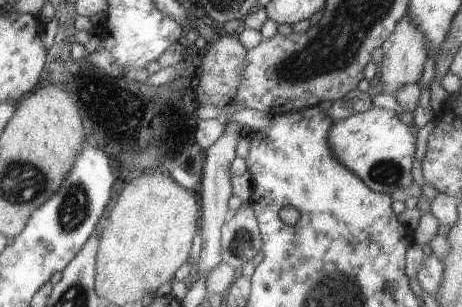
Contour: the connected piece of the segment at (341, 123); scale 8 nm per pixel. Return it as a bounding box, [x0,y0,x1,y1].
[327,106,415,195]

